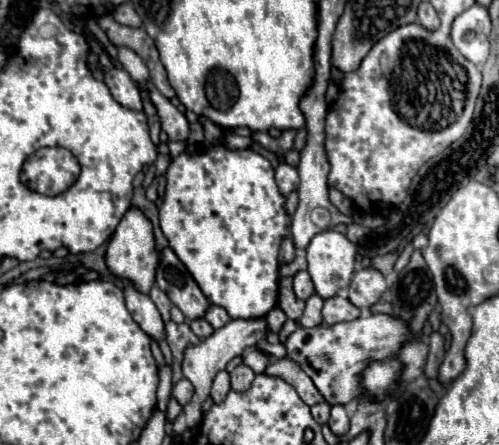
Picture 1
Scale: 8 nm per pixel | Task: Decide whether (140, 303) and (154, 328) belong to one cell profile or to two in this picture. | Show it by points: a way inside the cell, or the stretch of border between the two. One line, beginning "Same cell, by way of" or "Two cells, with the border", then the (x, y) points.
Same cell, by way of (147, 314)

